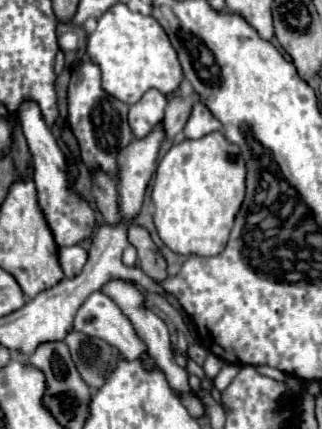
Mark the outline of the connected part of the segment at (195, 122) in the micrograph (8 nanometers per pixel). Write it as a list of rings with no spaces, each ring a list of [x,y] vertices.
[[[198,101],[192,109],[192,115],[190,115],[186,127],[184,127],[184,135],[188,139],[200,139],[200,137],[220,131],[220,129],[222,129],[222,123],[210,113],[210,109],[204,103]]]

